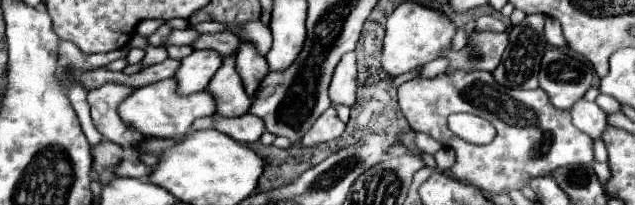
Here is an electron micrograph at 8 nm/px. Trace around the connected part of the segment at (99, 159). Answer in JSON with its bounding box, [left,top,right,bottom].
[92,140,124,184]

